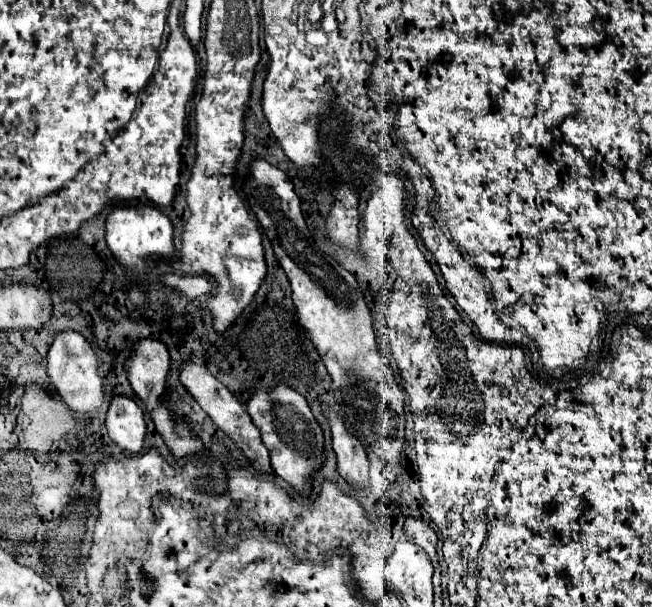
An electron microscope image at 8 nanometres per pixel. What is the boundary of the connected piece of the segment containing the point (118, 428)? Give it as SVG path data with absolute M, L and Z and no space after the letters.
M111 395L105 427L109 437L121 447L131 453L139 453L143 447L145 437L145 421L143 411L137 403L127 395Z

